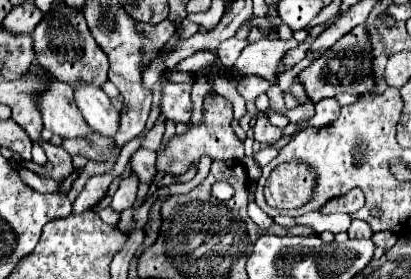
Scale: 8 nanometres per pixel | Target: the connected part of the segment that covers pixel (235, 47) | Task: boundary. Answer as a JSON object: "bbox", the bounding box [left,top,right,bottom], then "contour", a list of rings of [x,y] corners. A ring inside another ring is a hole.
{"bbox":[217,38,249,68],"contour":[[[229,38],[225,42],[221,42],[217,46],[217,56],[219,56],[219,62],[225,66],[225,68],[231,68],[235,64],[235,60],[239,58],[241,50],[247,46],[249,42],[247,40],[239,40],[239,38]]]}

